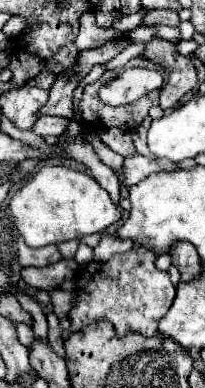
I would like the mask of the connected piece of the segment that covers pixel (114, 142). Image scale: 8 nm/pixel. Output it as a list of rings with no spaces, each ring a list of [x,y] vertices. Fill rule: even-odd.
[[[109,129],[109,131],[103,131],[99,135],[99,139],[109,145],[115,153],[123,155],[123,157],[131,157],[131,155],[137,155],[137,149],[131,141],[131,137],[127,135],[127,131],[121,131],[121,129]]]

